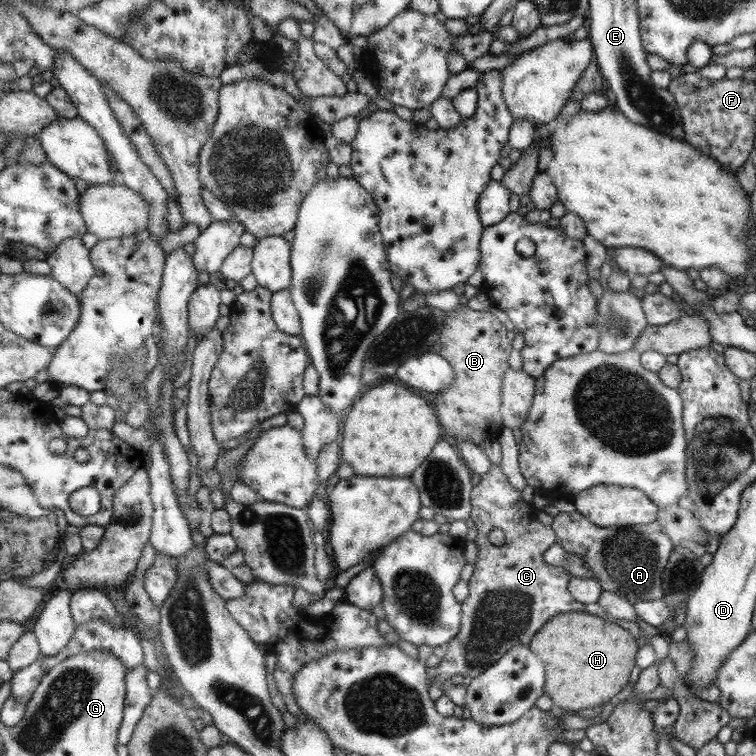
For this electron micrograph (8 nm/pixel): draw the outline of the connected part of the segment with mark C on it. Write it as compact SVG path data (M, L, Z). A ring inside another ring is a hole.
M495 464L480 477L480 483L473 487L471 520L477 530L477 536L473 541L477 548L477 558L473 575L467 582L468 595L461 603L464 613L459 632L448 643L443 658L435 667L434 683L429 689L429 698L432 698L433 702L443 694L443 686L440 684L453 674L475 678L504 657L513 647L520 645L528 647L536 632L547 624L549 618L563 613L585 611L584 603L577 602L568 590L568 581L571 578L569 572L551 567L544 562L543 554L547 552L549 546L556 543L556 532L551 526L540 524L535 508L531 503L523 502L519 491L507 482L507 477ZM492 529L499 529L504 533L503 546L497 547L488 542L488 533Z

